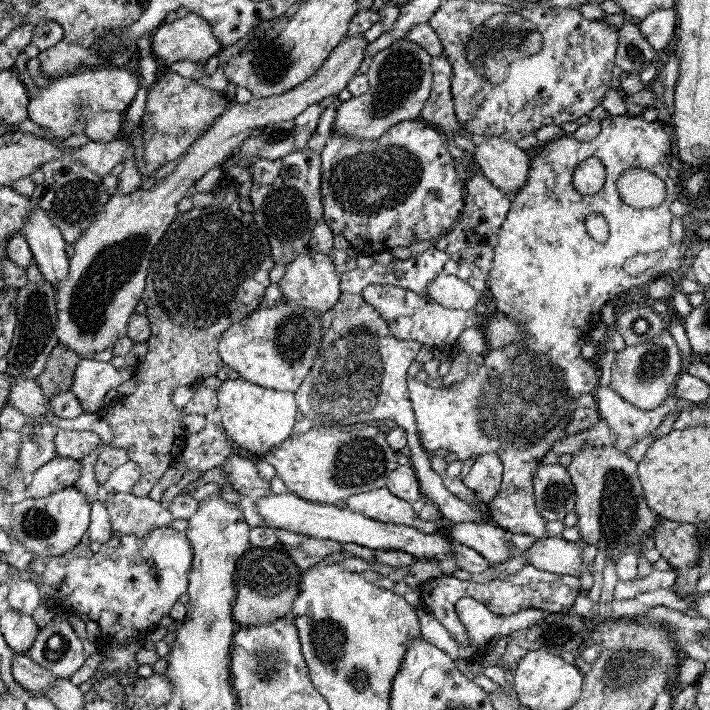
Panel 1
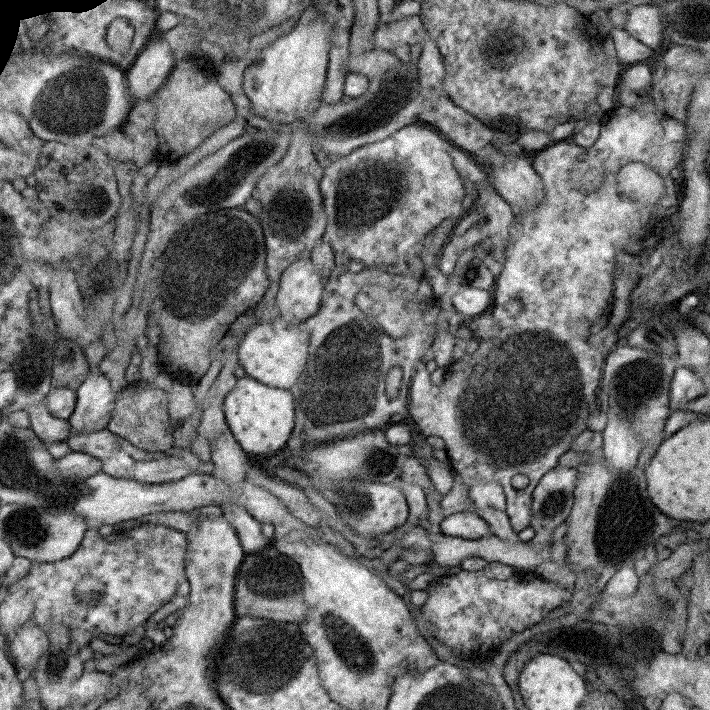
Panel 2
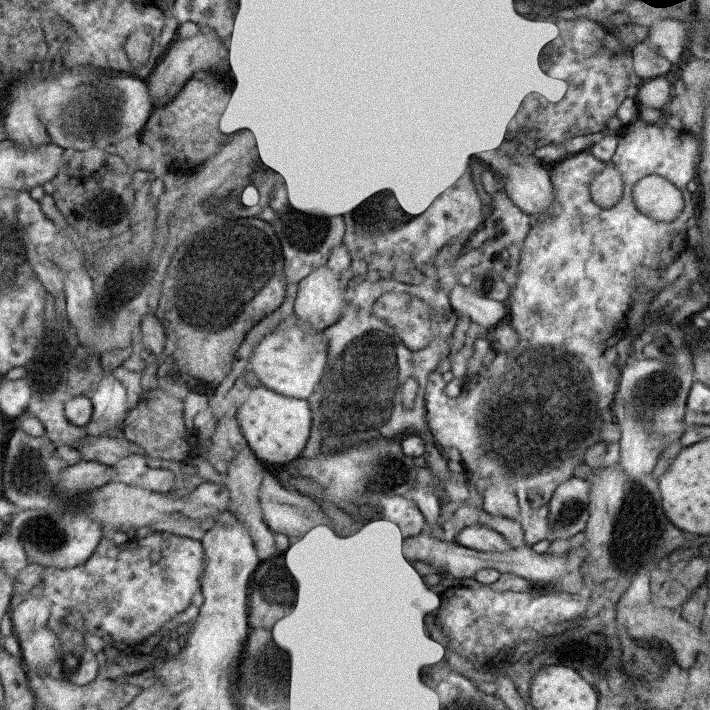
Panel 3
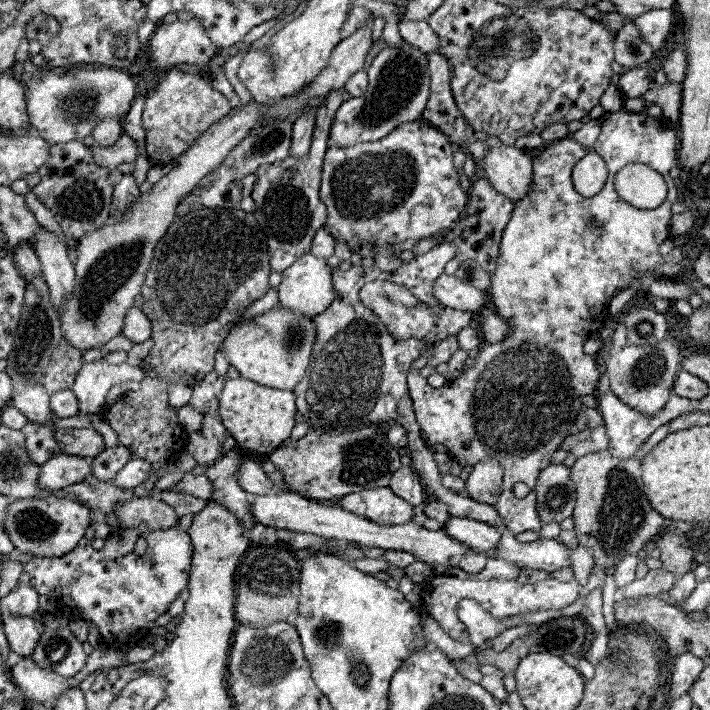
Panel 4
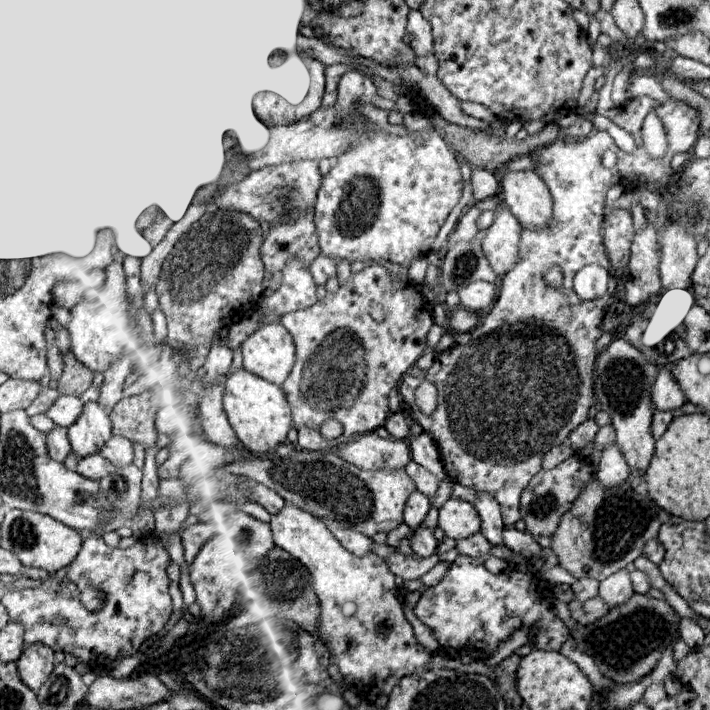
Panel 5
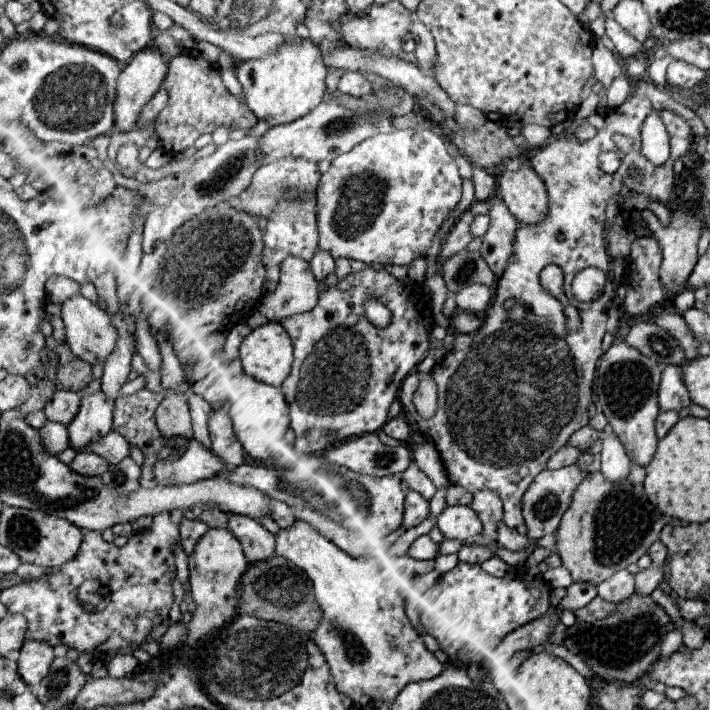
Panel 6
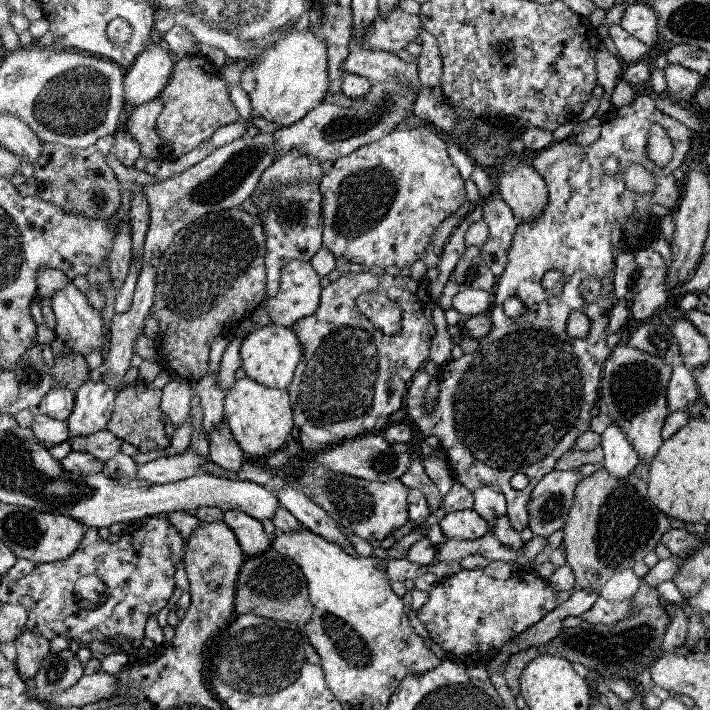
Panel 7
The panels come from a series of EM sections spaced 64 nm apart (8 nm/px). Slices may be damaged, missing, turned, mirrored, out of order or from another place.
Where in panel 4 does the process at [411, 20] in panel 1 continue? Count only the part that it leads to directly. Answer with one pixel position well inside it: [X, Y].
[420, 9]

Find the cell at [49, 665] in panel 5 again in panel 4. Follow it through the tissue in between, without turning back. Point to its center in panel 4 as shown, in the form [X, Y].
[23, 633]

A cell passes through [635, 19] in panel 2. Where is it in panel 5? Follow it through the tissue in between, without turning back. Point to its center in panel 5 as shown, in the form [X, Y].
[629, 16]

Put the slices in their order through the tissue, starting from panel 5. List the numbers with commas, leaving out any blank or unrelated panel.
5, 6, 7, 2, 3, 4, 1

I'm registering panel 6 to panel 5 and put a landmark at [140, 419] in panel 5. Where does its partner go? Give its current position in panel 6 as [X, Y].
[140, 416]

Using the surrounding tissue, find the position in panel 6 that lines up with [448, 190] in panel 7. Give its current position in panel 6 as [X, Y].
[445, 187]

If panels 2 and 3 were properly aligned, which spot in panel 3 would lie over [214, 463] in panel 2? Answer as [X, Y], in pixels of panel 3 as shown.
[229, 472]

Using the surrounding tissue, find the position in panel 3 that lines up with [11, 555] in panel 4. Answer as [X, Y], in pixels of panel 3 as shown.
[25, 562]

